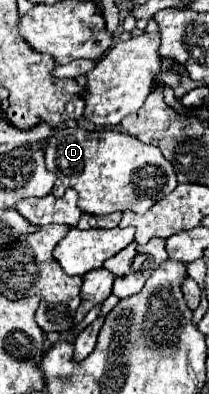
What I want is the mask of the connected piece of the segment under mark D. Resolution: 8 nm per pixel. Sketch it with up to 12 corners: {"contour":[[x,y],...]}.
{"contour":[[122,131],[46,139],[52,193],[82,213],[146,213],[178,185],[162,151]]}

